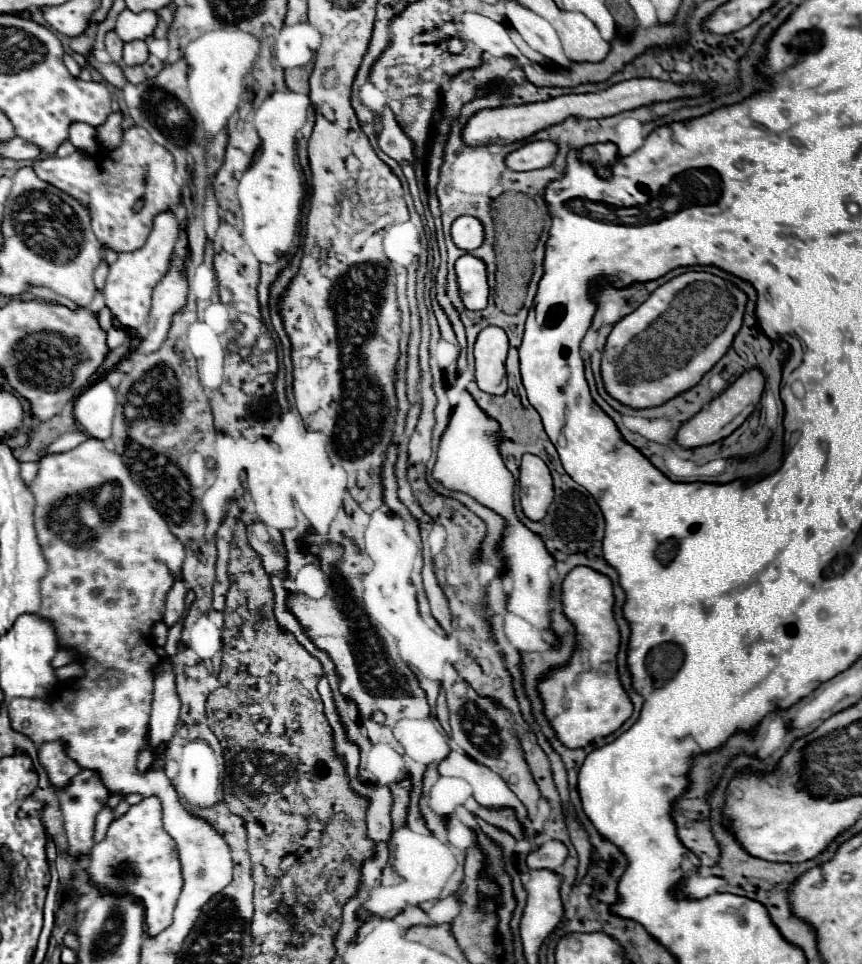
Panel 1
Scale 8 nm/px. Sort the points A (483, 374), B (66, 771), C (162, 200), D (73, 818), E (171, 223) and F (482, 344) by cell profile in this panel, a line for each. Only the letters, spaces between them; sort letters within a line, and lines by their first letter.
A F
B
C
D
E

